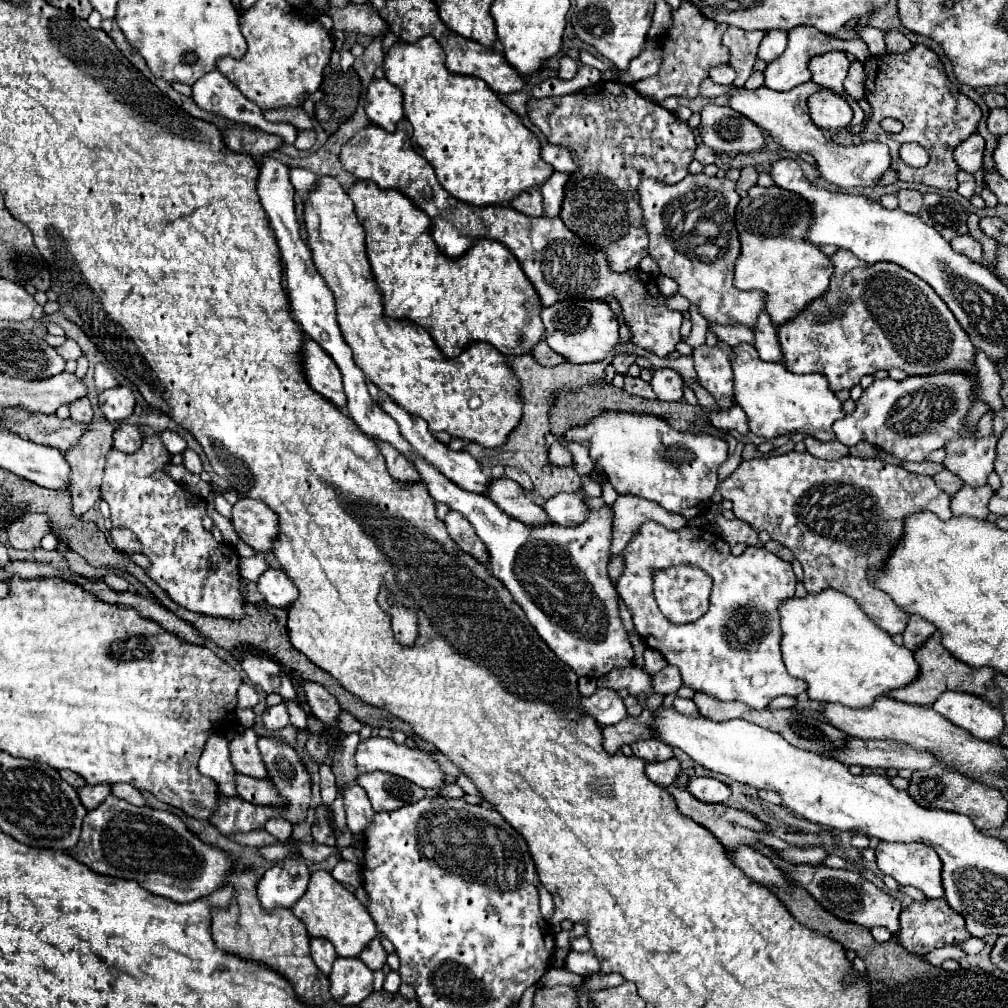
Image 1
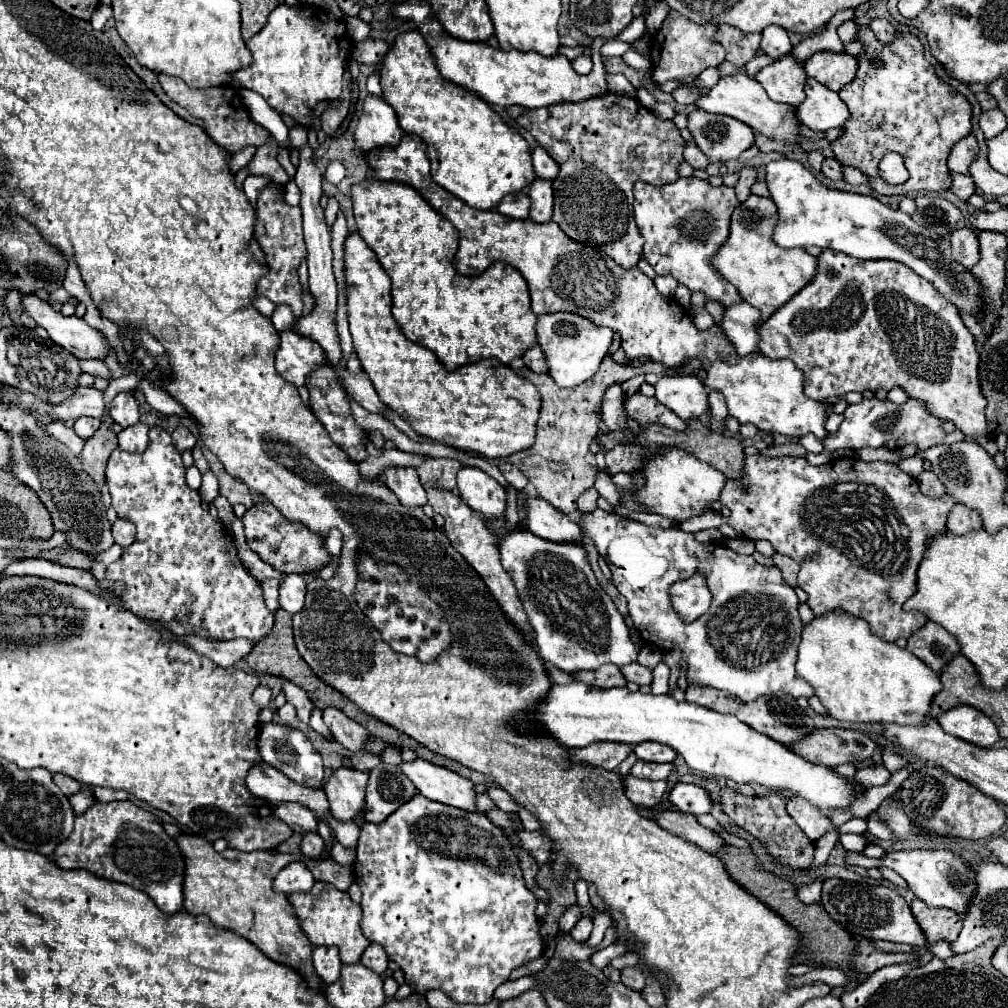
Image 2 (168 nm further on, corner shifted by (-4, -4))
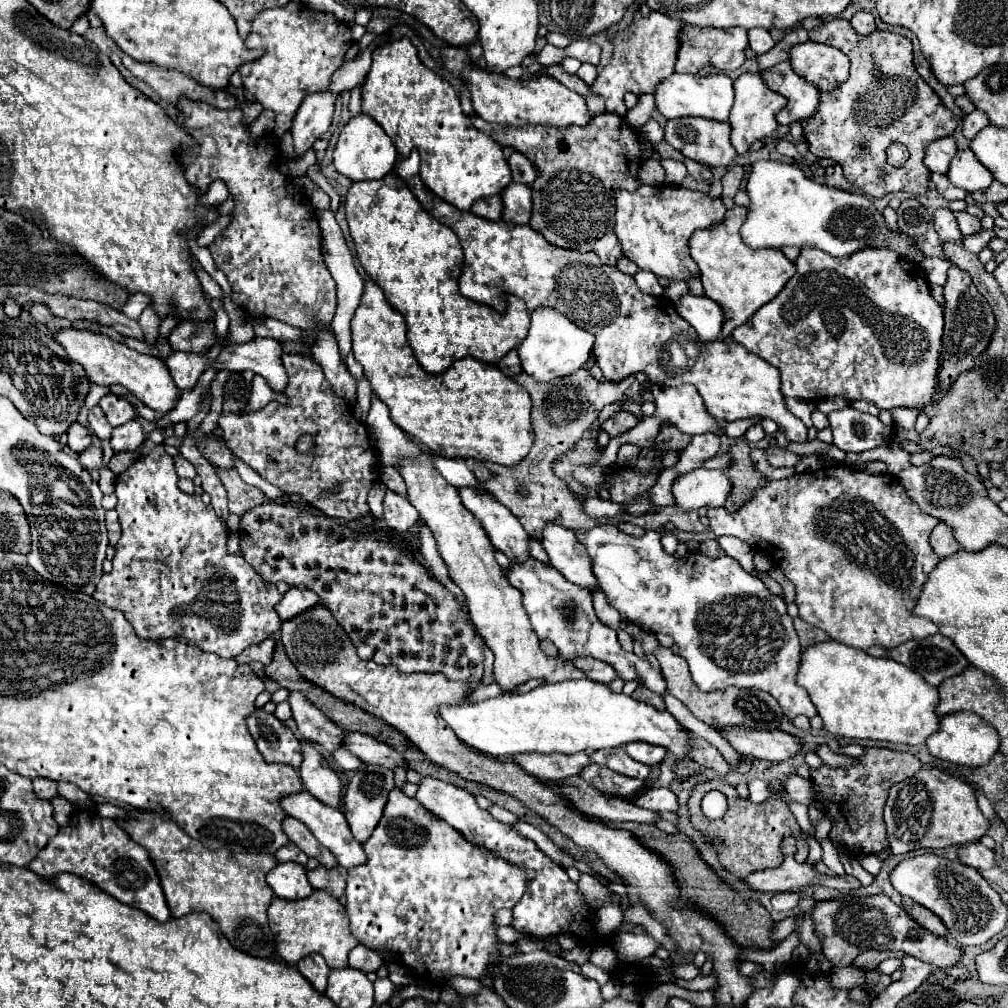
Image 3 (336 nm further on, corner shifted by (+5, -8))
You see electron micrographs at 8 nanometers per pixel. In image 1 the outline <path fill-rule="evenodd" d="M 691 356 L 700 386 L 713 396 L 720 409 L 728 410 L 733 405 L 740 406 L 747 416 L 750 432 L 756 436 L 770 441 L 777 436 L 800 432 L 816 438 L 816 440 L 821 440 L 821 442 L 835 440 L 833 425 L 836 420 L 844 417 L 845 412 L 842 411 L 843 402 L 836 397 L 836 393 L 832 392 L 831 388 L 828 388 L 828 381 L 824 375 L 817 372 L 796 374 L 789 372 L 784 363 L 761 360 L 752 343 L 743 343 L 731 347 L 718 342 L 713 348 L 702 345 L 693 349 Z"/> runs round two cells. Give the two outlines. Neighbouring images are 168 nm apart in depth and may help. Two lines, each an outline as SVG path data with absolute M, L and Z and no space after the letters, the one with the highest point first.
M718 342L713 348L707 345L698 346L691 354L698 375L698 383L723 410L735 405L733 400L734 373L730 355L732 347Z
M752 343L733 346L732 352L733 400L735 405L744 410L751 433L767 441L796 432L821 442L835 440L833 425L836 420L844 417L845 412L842 411L843 402L828 388L824 375L817 372L796 374L789 372L784 363L761 360Z

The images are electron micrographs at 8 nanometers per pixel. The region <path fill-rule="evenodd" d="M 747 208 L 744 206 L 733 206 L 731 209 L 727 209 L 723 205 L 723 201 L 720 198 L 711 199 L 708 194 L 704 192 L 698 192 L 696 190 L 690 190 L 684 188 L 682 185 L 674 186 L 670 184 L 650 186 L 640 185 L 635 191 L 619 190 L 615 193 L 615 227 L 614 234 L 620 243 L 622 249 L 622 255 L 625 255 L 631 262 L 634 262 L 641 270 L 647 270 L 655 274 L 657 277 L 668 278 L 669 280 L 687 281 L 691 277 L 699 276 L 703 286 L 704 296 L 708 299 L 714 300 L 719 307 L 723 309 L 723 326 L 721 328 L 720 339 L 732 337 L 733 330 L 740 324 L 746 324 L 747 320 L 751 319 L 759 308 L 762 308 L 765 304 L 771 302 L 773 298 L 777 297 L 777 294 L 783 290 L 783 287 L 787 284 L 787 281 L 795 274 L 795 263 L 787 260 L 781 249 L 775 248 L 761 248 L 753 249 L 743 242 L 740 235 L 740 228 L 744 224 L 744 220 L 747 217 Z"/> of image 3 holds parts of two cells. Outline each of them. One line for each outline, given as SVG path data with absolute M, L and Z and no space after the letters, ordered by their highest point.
M670 184L650 186L640 185L635 191L619 190L615 193L615 227L614 234L620 243L622 255L634 262L641 270L647 270L657 277L669 280L687 281L699 276L697 263L690 256L688 241L696 230L710 228L725 217L727 208L720 198L711 199L708 194L684 188L682 185Z
M733 206L725 211L725 217L710 228L696 230L688 241L690 256L697 263L699 277L702 282L704 296L714 300L723 309L723 326L720 339L732 337L733 330L740 324L746 324L759 308L771 302L777 294L783 290L787 281L795 274L795 263L787 260L781 249L761 248L753 249L743 242L740 228L747 217L747 208L744 206Z

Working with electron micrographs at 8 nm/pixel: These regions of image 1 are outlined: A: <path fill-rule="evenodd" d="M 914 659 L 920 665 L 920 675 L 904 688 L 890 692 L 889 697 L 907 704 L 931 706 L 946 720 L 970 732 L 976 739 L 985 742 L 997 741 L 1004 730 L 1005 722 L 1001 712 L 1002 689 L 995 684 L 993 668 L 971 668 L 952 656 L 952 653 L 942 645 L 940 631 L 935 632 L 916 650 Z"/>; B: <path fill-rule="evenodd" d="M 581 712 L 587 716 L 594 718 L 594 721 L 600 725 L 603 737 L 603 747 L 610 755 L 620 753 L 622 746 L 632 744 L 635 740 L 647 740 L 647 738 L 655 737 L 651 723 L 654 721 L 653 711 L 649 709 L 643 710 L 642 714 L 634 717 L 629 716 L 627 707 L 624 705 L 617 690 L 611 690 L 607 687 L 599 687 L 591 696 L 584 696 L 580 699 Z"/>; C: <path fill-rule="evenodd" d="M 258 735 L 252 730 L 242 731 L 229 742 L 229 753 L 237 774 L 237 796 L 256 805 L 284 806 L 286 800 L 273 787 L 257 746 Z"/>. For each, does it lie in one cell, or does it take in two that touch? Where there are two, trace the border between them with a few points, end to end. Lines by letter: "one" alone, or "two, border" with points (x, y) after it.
A: two, border (930, 705), (945, 691), (953, 690), (978, 695), (1000, 709)
B: two, border (629, 717), (614, 723), (600, 728)
C: two, border (237, 774), (242, 773), (252, 777), (268, 779)

